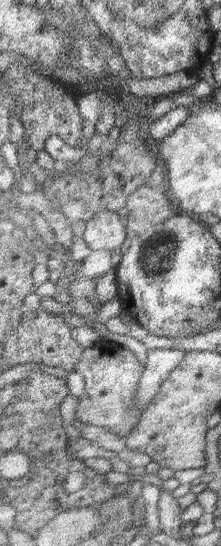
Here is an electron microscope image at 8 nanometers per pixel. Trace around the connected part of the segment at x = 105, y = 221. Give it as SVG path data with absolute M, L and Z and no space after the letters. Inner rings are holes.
M103 208L87 221L82 238L90 249L109 250L113 254L126 241L127 235L123 212Z

